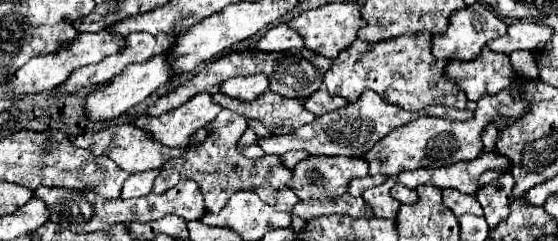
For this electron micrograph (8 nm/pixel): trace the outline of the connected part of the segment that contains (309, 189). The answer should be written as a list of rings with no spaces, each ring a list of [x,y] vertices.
[[[308,156],[294,166],[290,188],[300,200],[312,200],[320,194],[338,198],[346,194],[346,186],[352,178],[364,178],[366,174],[368,162],[364,158]]]

